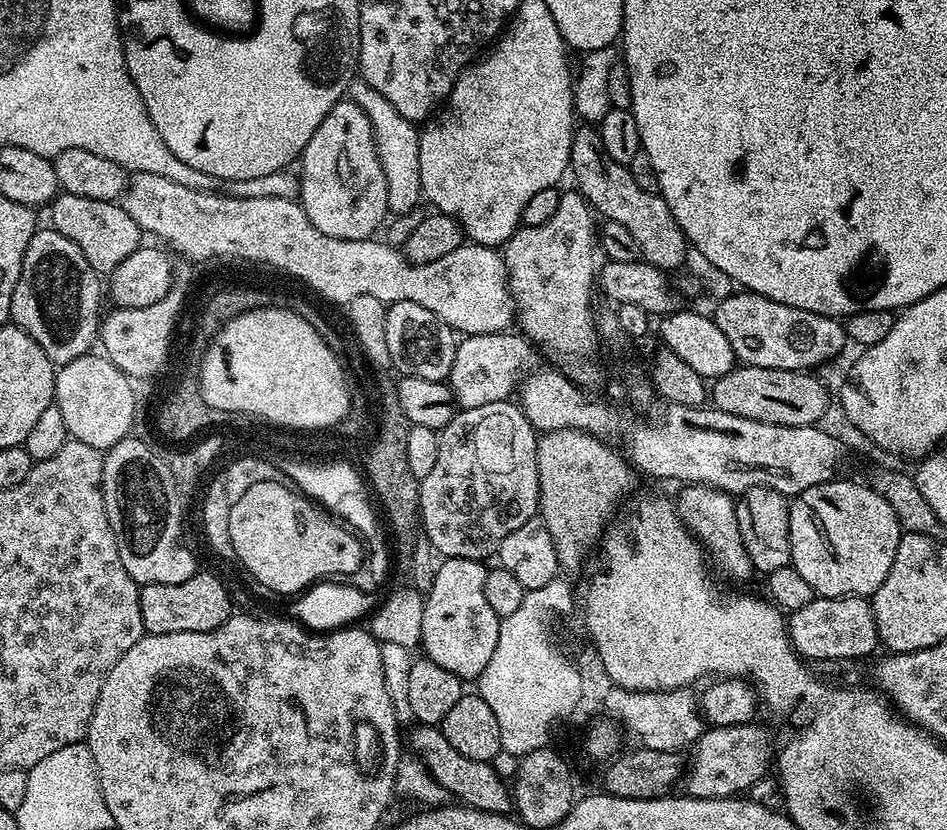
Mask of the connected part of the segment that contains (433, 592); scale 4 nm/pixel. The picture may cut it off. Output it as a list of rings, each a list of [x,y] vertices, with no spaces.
[[[447,557],[431,577],[432,589],[424,597],[422,614],[422,652],[444,670],[450,670],[461,681],[475,681],[486,670],[486,662],[498,646],[501,617],[494,614],[486,598],[488,568],[470,558]]]

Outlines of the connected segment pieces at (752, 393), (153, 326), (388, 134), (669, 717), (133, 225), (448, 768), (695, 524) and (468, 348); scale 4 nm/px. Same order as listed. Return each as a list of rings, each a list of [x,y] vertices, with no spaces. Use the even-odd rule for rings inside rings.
[[[737,366],[722,374],[711,385],[710,400],[715,408],[726,414],[738,414],[738,418],[750,418],[754,422],[770,422],[778,426],[816,426],[828,412],[828,392],[822,381],[811,371],[774,370],[758,366]]]
[[[113,307],[113,312],[103,317],[98,329],[98,344],[103,355],[118,370],[122,370],[130,378],[136,376],[156,376],[164,368],[168,360],[168,351],[172,348],[174,328],[164,324],[164,318],[156,316],[156,312],[147,312],[145,308]]]
[[[354,78],[348,83],[347,99],[353,100],[362,110],[366,110],[366,118],[370,118],[378,158],[382,162],[382,170],[386,174],[386,190],[388,191],[388,207],[395,212],[412,212],[416,203],[422,200],[422,174],[418,166],[418,146],[420,132],[413,121],[402,118],[370,82],[363,78]]]
[[[591,657],[585,665],[582,664],[580,677],[582,678],[582,694],[585,701],[600,702],[610,713],[608,713],[623,728],[625,735],[632,740],[631,743],[652,750],[663,752],[683,751],[695,745],[698,737],[704,731],[703,717],[700,715],[699,703],[695,691],[691,687],[664,689],[662,691],[630,691],[618,686],[609,678],[606,668],[600,659]]]
[[[61,191],[50,205],[52,211],[51,227],[58,234],[70,238],[78,250],[82,250],[82,258],[90,262],[90,266],[98,274],[110,274],[134,250],[142,246],[142,233],[138,222],[126,214],[123,203],[98,198],[78,197],[76,194]]]
[[[417,723],[415,727],[411,729],[412,733],[407,733],[406,740],[412,743],[411,755],[415,759],[421,760],[426,766],[428,773],[434,777],[434,779],[440,783],[441,788],[449,797],[455,798],[461,805],[469,808],[477,808],[483,812],[494,812],[497,814],[508,814],[513,811],[514,808],[514,796],[506,785],[505,777],[500,776],[495,771],[493,765],[489,762],[478,762],[474,758],[465,758],[462,754],[458,754],[458,750],[454,750],[454,746],[450,746],[450,742],[446,742],[446,738],[440,732],[439,727],[430,724]]]
[[[690,484],[680,489],[680,497],[677,495],[674,500],[676,512],[689,532],[700,541],[701,548],[706,550],[711,567],[728,580],[748,580],[754,576],[750,554],[746,552],[742,530],[738,528],[737,501],[729,493],[708,484]]]
[[[512,330],[464,336],[456,345],[454,366],[446,381],[452,389],[453,401],[460,408],[473,408],[509,399],[517,391],[525,373],[533,367],[532,352],[534,353],[532,341]]]

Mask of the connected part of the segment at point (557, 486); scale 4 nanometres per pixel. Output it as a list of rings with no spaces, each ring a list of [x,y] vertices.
[[[562,428],[539,437],[536,446],[540,483],[538,516],[546,530],[550,530],[550,538],[554,538],[558,562],[565,573],[576,572],[583,566],[592,547],[594,552],[622,505],[633,495],[637,473],[608,444],[611,443],[578,428]]]

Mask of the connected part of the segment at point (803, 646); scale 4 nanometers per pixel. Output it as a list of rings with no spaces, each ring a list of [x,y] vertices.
[[[817,596],[787,617],[792,647],[805,661],[860,660],[881,647],[871,599],[863,596]]]

